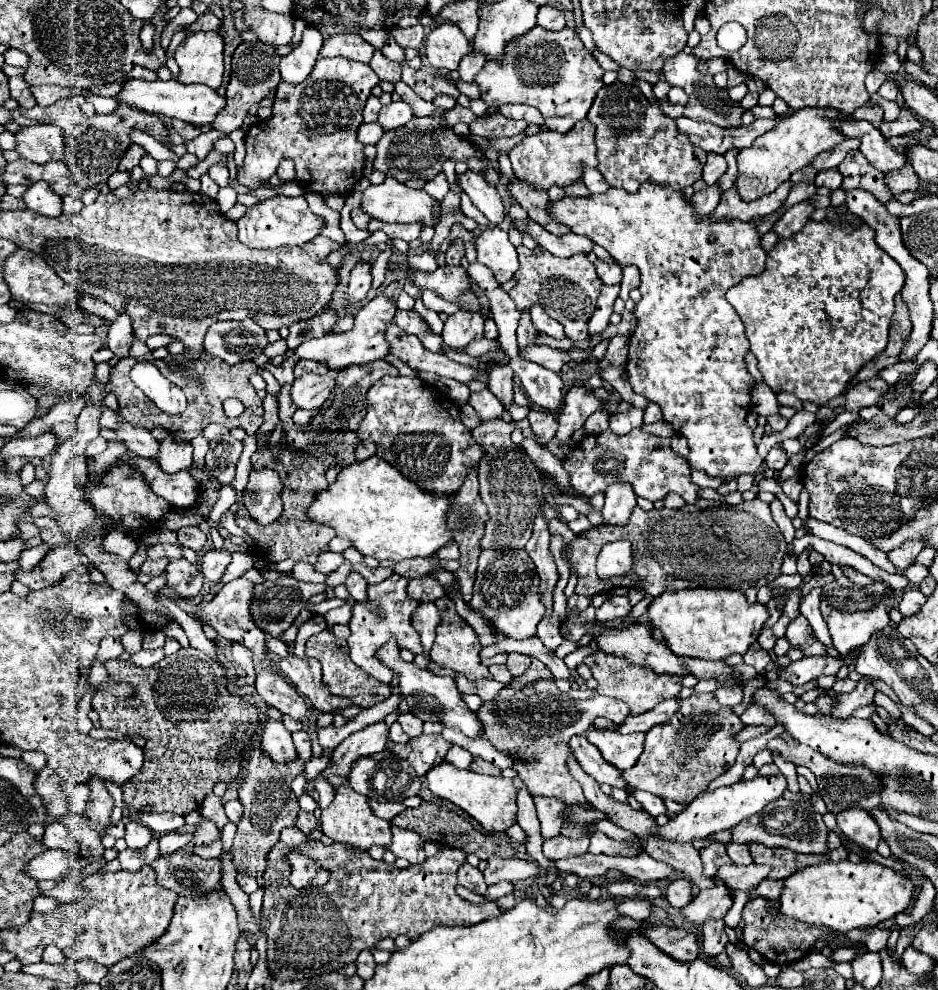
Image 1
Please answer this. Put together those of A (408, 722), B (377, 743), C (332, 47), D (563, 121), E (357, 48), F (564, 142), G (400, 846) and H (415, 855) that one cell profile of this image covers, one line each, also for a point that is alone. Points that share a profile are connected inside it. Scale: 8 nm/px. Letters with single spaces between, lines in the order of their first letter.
A
B
C E
D
F
G H

